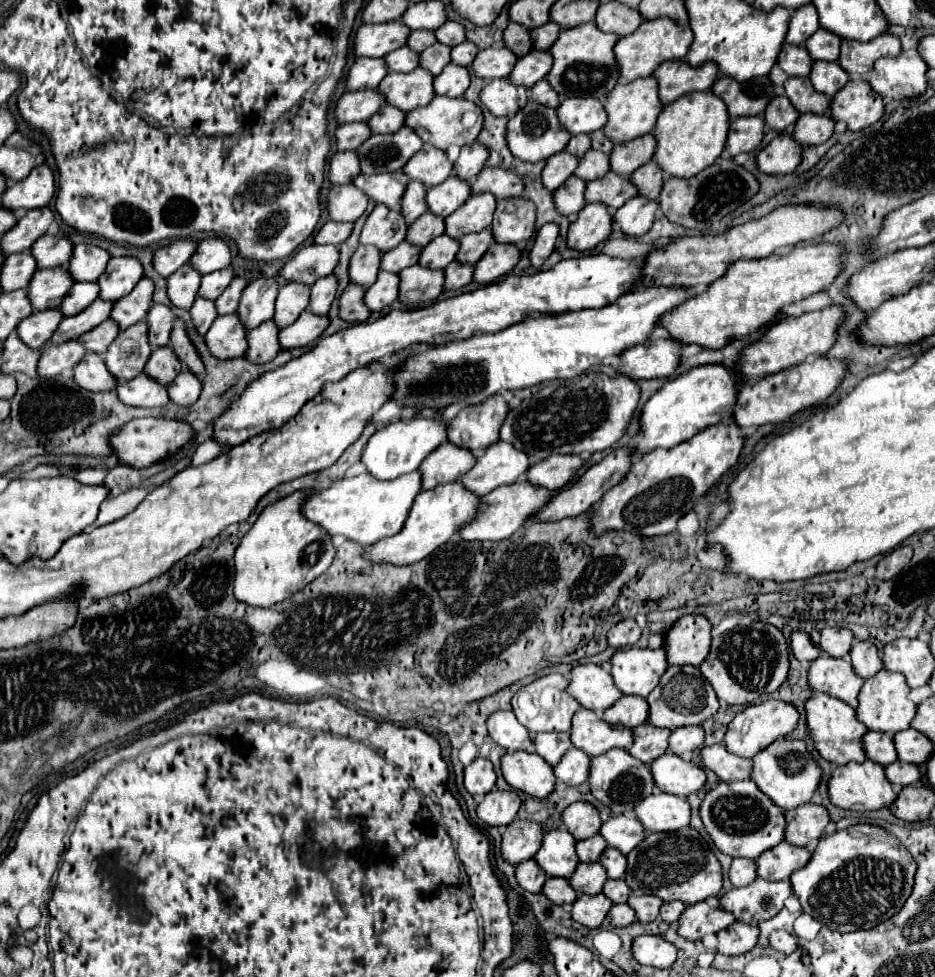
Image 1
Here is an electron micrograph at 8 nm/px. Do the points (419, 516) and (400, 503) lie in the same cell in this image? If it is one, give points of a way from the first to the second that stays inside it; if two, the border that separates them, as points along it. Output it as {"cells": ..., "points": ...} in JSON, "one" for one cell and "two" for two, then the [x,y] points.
{"cells":"two","points":[[363,548],[373,545],[380,539],[390,538],[399,533],[408,518],[416,495],[421,490]]}

